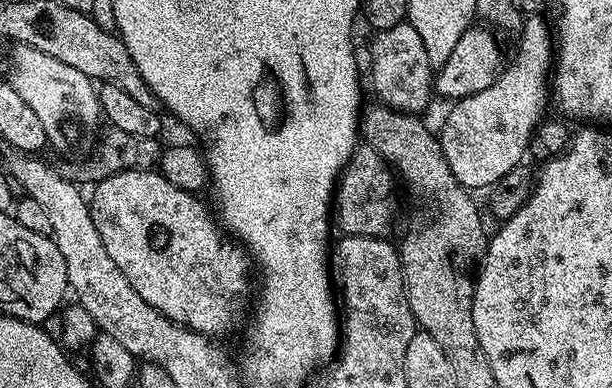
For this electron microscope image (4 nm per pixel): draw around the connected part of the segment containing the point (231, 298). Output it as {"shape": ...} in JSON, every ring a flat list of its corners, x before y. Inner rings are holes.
{"shape":[[135,168,134,170,126,170,122,174,110,174,110,178,95,181,93,188,96,189,93,190,92,196,90,192,90,207,94,230,98,230,98,238,102,238,102,246,106,246,106,254,110,254,110,259,113,260,114,266,118,266,118,270,122,270,122,274,126,274,126,282,130,282,130,286,134,286,134,290,138,290,139,296,142,297,142,302,146,302,154,310,158,310,166,318,174,321,175,324,181,324,182,327,189,328,194,332,200,332,203,336,209,338,217,338,216,336,222,335,223,332,230,331,235,326,236,319,243,314,244,307,248,304,248,291,251,288,253,291,254,261,251,255,239,243,233,242,231,239,228,239,229,241,224,240,225,233,222,231,217,217,210,211,210,208,210,213,208,213,207,206,200,201,200,198,197,198,191,192,174,186,170,182,166,182,166,178,159,170,143,172]]}

